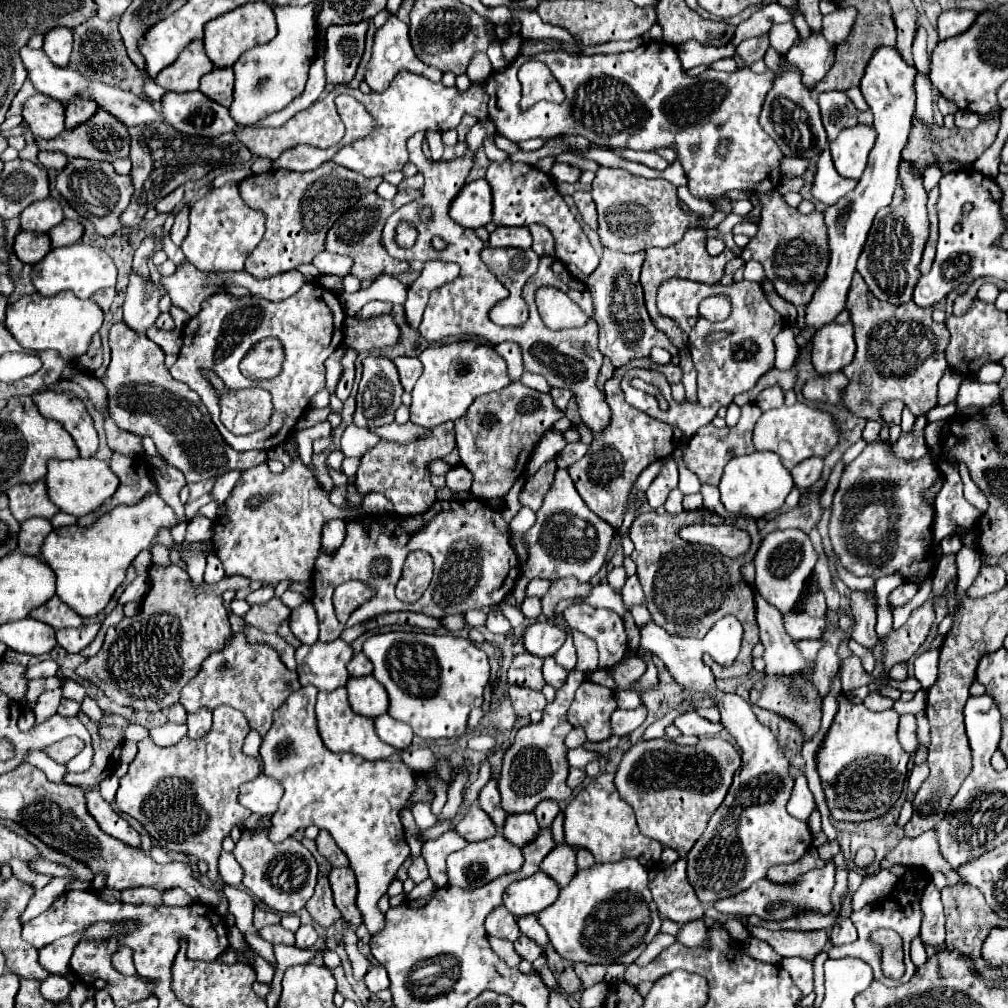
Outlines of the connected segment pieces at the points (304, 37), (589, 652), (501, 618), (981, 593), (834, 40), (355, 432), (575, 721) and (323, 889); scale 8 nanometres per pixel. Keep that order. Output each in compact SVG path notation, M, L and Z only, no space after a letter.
M315 3L303 7L275 7L277 35L265 45L257 45L245 51L233 65L235 71L235 93L229 107L231 117L237 125L255 125L271 113L285 109L305 89L309 67L317 57L317 31Z
M571 629L571 635L573 635L573 645L577 649L577 667L579 671L585 671L585 673L593 673L597 671L599 667L599 655L597 655L597 647L595 647L595 641L593 639L587 639L587 635Z
M491 611L491 613L487 615L485 625L487 625L487 629L493 631L493 633L507 633L507 631L511 629L509 621L505 619L505 615L503 615L501 611Z
M983 561L977 579L967 589L967 595L969 597L985 597L985 595L991 595L991 593L999 591L1005 585L1005 577L1007 577L1007 571L1003 567L995 567L995 565L989 565L989 563Z
M847 7L847 9L837 9L829 15L823 17L823 37L833 45L838 45L847 35L851 33L853 25L855 25L855 17L857 17L857 9L855 7Z
M349 425L341 437L341 451L345 453L345 457L361 457L363 451L373 447L375 443L379 443L377 435L357 425Z
M587 679L577 689L567 719L573 727L581 727L589 741L599 743L613 735L609 717L615 709L615 691Z
M303 839L301 843L313 853L313 857L315 857L317 863L319 863L319 881L317 881L315 893L313 893L313 897L309 899L309 903L307 903L305 909L309 911L309 915L311 915L323 929L327 929L327 927L331 927L335 921L341 919L339 911L337 911L335 905L333 905L333 895L331 895L331 887L329 887L329 879L327 879L327 875L329 875L329 871L331 871L331 865L329 865L327 859L317 851L315 841Z

